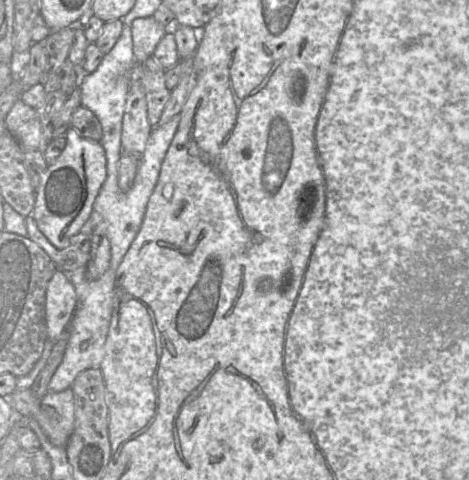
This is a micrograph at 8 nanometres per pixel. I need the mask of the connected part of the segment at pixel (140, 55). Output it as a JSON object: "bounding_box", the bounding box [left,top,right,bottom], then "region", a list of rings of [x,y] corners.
{"bounding_box":[131,17,168,62],"region":[[[153,17],[139,18],[131,25],[133,53],[137,62],[152,57],[158,43],[168,32]]]}

